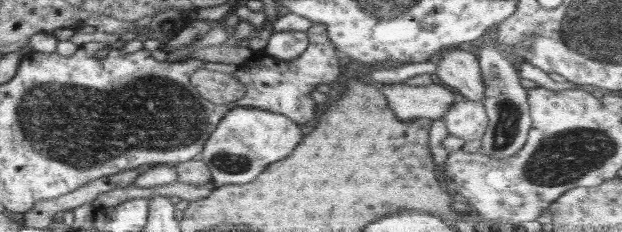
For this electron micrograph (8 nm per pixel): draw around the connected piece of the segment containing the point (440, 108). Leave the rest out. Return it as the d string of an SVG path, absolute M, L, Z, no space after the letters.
M439 81L423 86L405 83L379 85L385 94L389 108L397 118L404 120L426 118L442 119L453 105L453 92Z

